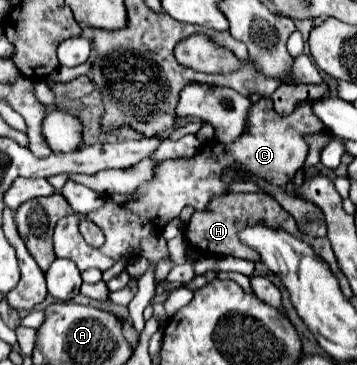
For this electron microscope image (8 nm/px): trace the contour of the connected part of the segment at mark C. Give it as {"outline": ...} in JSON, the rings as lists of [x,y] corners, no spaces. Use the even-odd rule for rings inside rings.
{"outline":[[[261,96],[251,108],[249,118],[243,134],[233,144],[219,144],[215,140],[205,142],[203,148],[191,158],[177,158],[177,160],[163,160],[157,168],[155,180],[147,186],[141,186],[135,194],[111,194],[107,196],[105,208],[100,208],[88,214],[88,218],[105,232],[105,244],[99,248],[91,248],[79,228],[77,216],[65,216],[57,222],[53,234],[53,248],[57,258],[67,258],[77,264],[83,272],[87,268],[111,268],[121,256],[135,256],[139,252],[139,240],[155,234],[157,230],[163,232],[165,224],[179,216],[185,204],[191,204],[195,210],[207,210],[209,202],[215,196],[227,194],[229,186],[223,182],[223,174],[239,164],[247,176],[263,178],[273,186],[285,186],[299,168],[303,168],[305,158],[309,154],[309,144],[303,140],[309,134],[319,134],[325,130],[321,120],[313,114],[309,102],[297,102],[297,108],[289,116],[281,116],[273,108],[271,96]]]}

